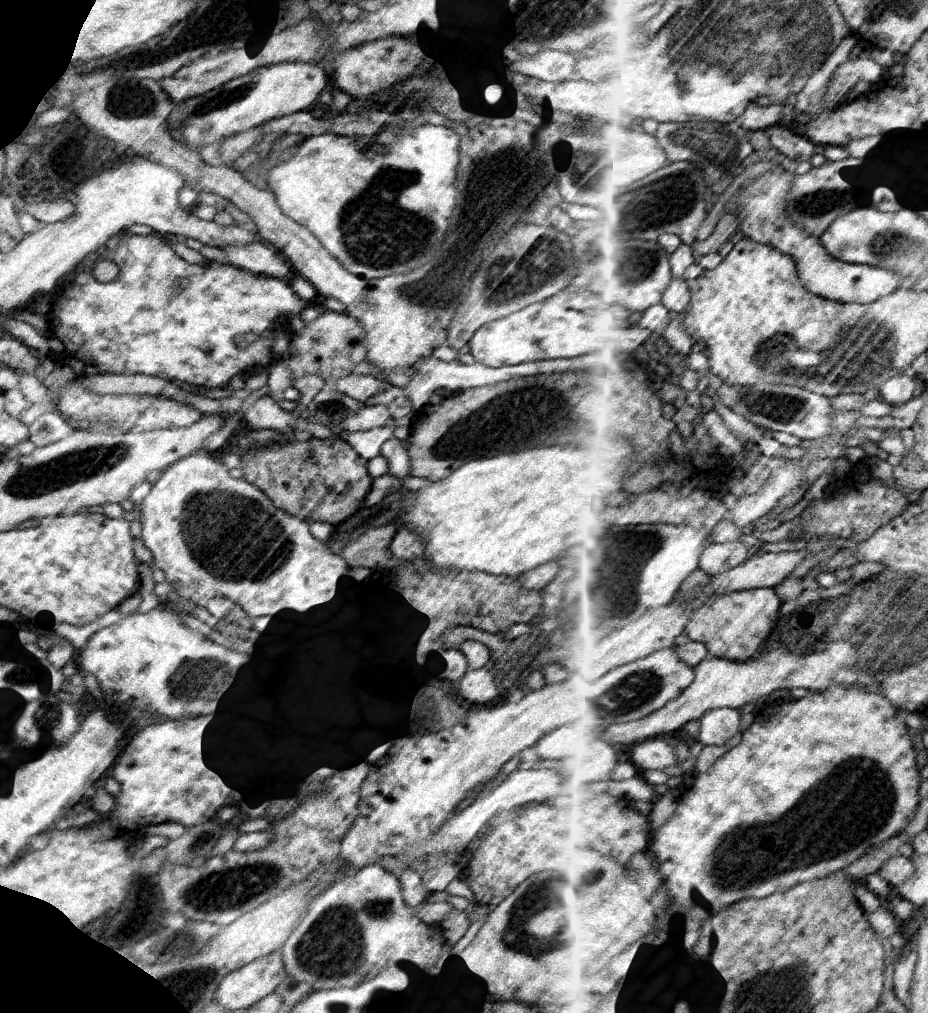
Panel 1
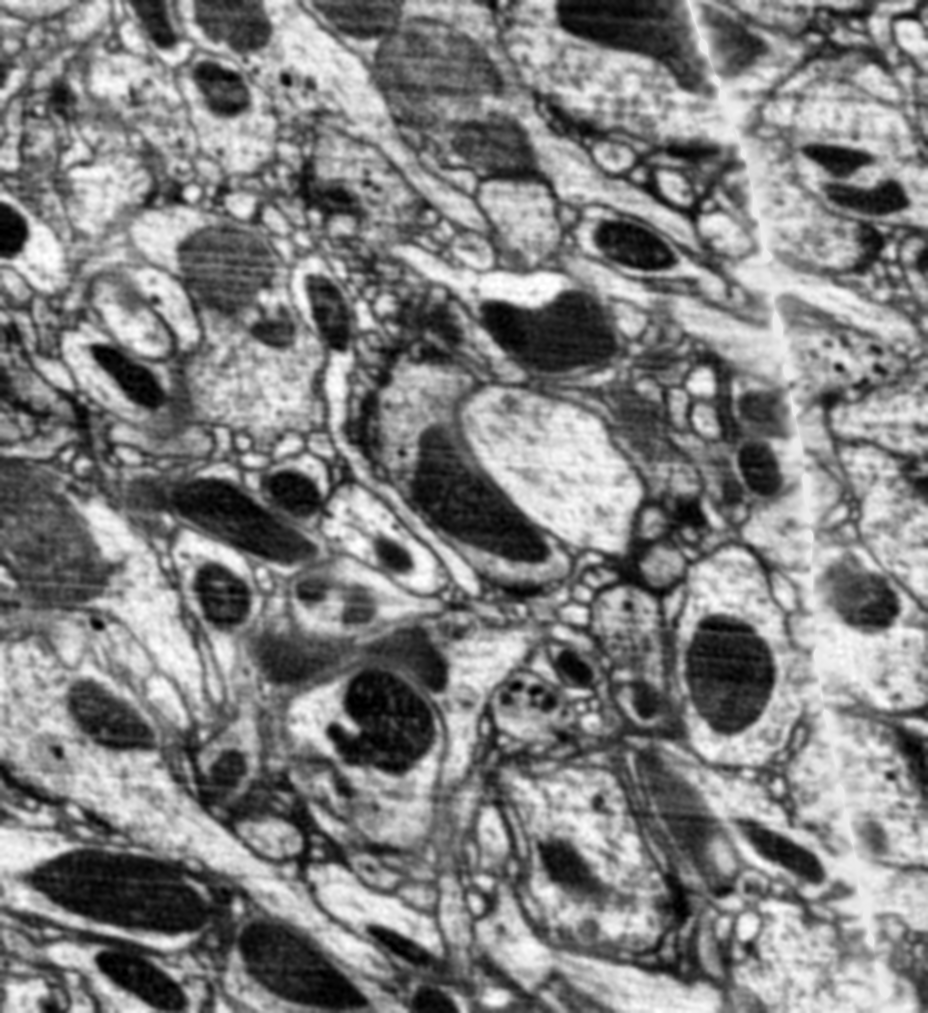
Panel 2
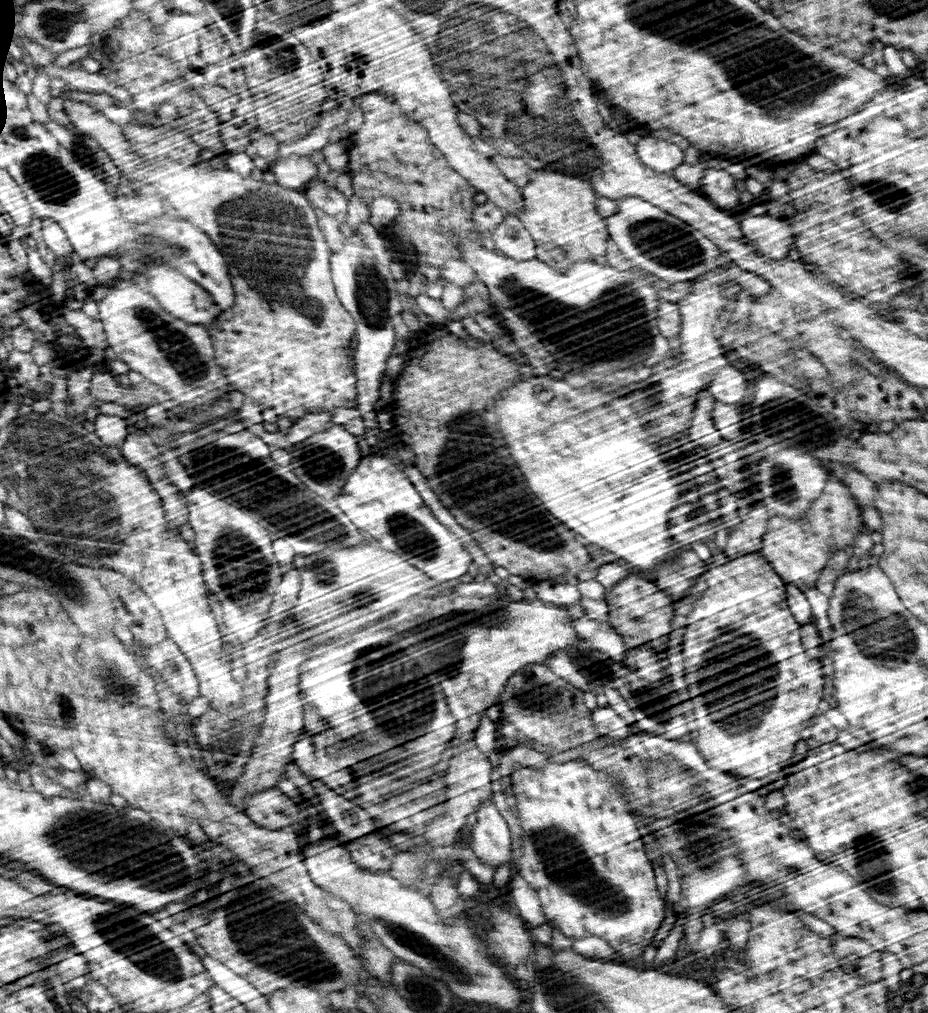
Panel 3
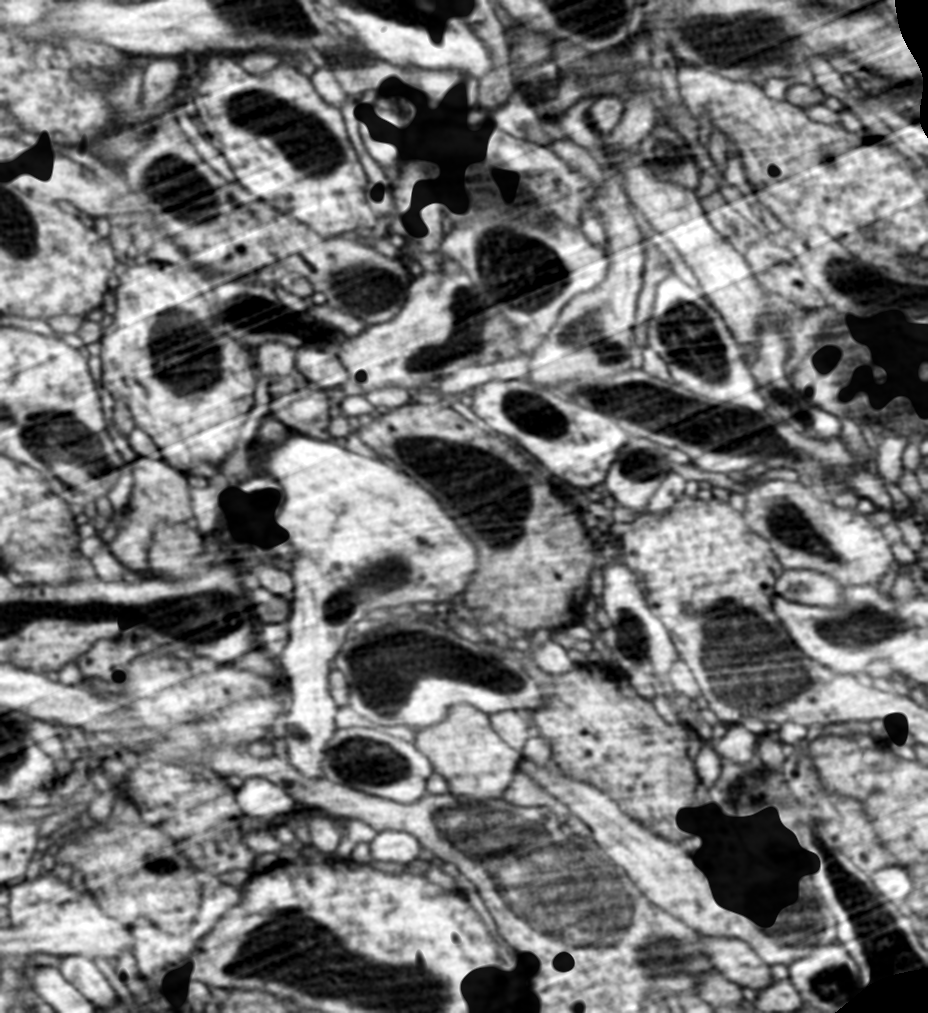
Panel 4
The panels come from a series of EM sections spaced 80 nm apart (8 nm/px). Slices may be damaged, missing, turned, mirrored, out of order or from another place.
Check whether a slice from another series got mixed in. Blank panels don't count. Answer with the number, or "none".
none

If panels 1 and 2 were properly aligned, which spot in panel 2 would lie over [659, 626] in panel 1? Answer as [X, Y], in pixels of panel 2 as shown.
[569, 265]

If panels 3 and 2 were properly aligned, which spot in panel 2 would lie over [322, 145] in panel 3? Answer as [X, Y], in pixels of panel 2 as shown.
[273, 171]

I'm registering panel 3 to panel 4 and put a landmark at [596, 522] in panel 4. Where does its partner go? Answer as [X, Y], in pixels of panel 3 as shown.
[379, 417]

